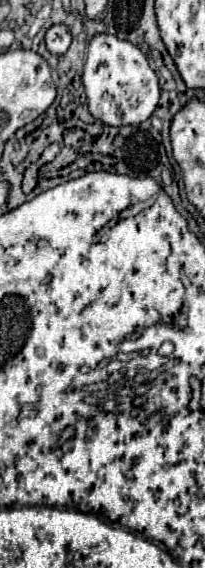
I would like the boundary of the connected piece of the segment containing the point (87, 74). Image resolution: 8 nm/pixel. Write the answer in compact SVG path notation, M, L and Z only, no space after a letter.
M96 33L90 41L82 82L88 95L90 113L112 127L144 123L156 109L161 94L159 79L145 54L132 43L106 33Z

